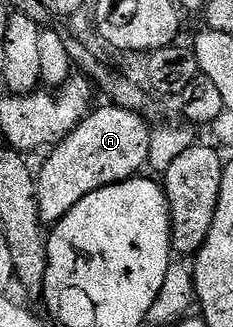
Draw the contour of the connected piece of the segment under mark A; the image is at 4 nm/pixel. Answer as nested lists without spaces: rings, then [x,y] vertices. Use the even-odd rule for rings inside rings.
[[[114,103],[106,104],[100,109],[92,108],[82,123],[46,154],[43,166],[37,169],[37,207],[44,226],[54,226],[70,209],[77,207],[85,195],[144,172],[152,126],[147,126],[142,112]]]

